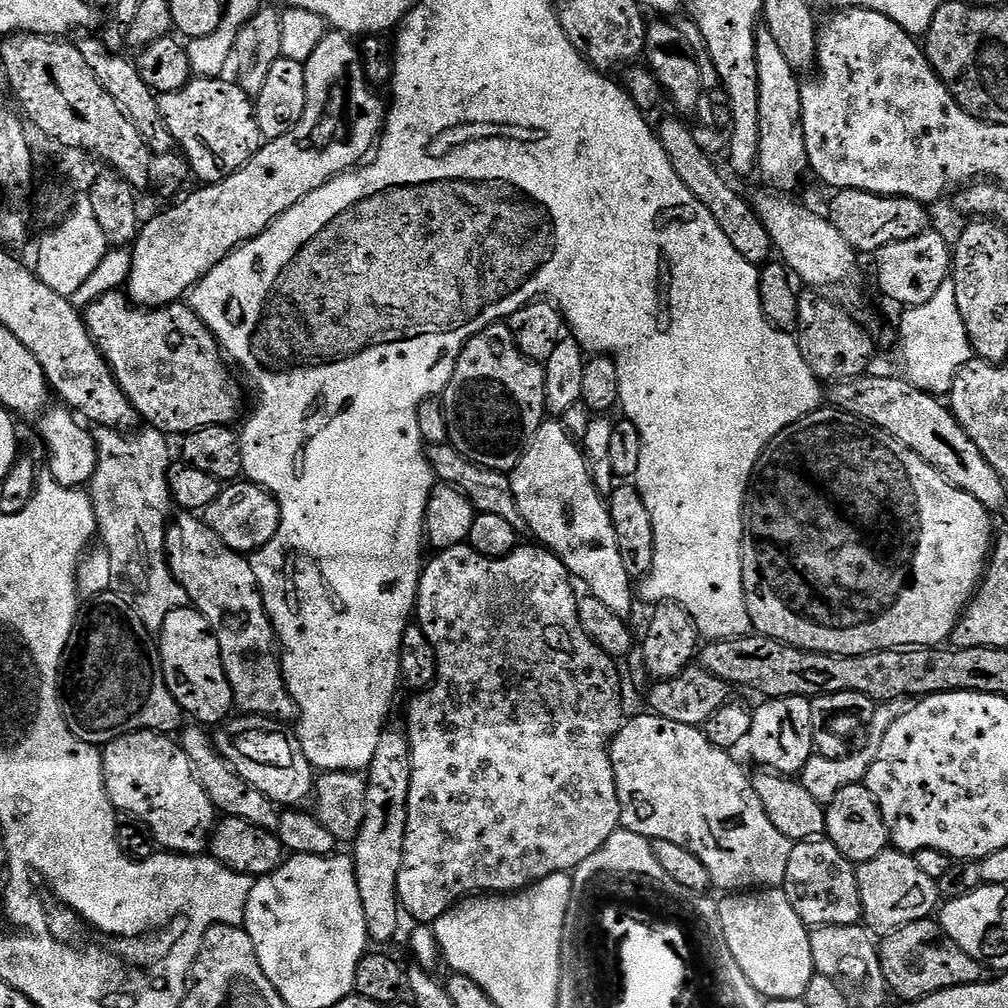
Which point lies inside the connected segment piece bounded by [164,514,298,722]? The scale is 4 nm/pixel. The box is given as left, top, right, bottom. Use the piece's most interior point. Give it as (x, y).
(220, 584)

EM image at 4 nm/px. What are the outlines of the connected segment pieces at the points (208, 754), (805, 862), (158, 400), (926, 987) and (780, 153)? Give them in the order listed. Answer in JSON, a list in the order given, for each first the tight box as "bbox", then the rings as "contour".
[{"bbox":[179,724,280,831],"contour":[[[192,724],[186,729],[182,738],[179,737],[179,744],[190,762],[190,770],[193,777],[210,798],[216,810],[224,816],[236,817],[242,821],[248,821],[260,829],[277,831],[280,826],[280,815],[277,805],[266,798],[257,788],[250,787],[225,761],[214,747],[213,737],[205,733],[203,727]]]},{"bbox":[782,840,864,927],"contour":[[[829,840],[797,841],[790,852],[782,886],[794,913],[807,927],[853,926],[861,921],[864,911],[855,867]]]},{"bbox":[83,290,241,438],"contour":[[[117,290],[107,292],[88,305],[83,320],[122,394],[131,402],[145,425],[157,428],[169,437],[180,438],[210,426],[232,426],[236,419],[241,419],[240,388],[235,378],[228,373],[229,365],[220,351],[220,343],[187,303],[177,302],[165,308],[143,309],[133,304],[123,291]]]},{"bbox":[878,920,986,1002],"contour":[[[915,920],[912,924],[887,933],[881,939],[884,941],[881,944],[879,941],[878,944],[883,981],[890,992],[892,988],[893,994],[901,996],[905,1002],[921,1000],[930,994],[938,994],[942,990],[950,990],[958,986],[979,984],[986,976],[984,965],[970,958],[966,950],[951,942],[940,944],[939,935],[928,936],[928,926],[930,926],[928,920]]]},{"bbox":[756,26,809,194],"contour":[[[764,26],[756,30],[756,61],[758,62],[758,122],[760,123],[760,159],[758,176],[776,194],[792,194],[804,172],[809,171],[806,134],[802,130],[801,77],[786,62],[781,48]]]}]

